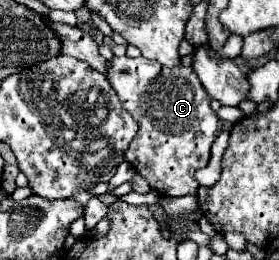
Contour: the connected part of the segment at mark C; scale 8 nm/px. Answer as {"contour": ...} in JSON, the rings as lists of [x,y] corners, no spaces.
{"contour":[[[113,58],[107,62],[107,80],[117,92],[123,108],[137,120],[139,132],[125,150],[125,160],[149,182],[151,190],[161,196],[187,196],[195,194],[199,182],[195,180],[195,170],[207,166],[209,150],[217,134],[221,132],[221,118],[211,110],[211,96],[201,86],[193,68],[185,66],[159,66],[155,60],[147,58]]]}

